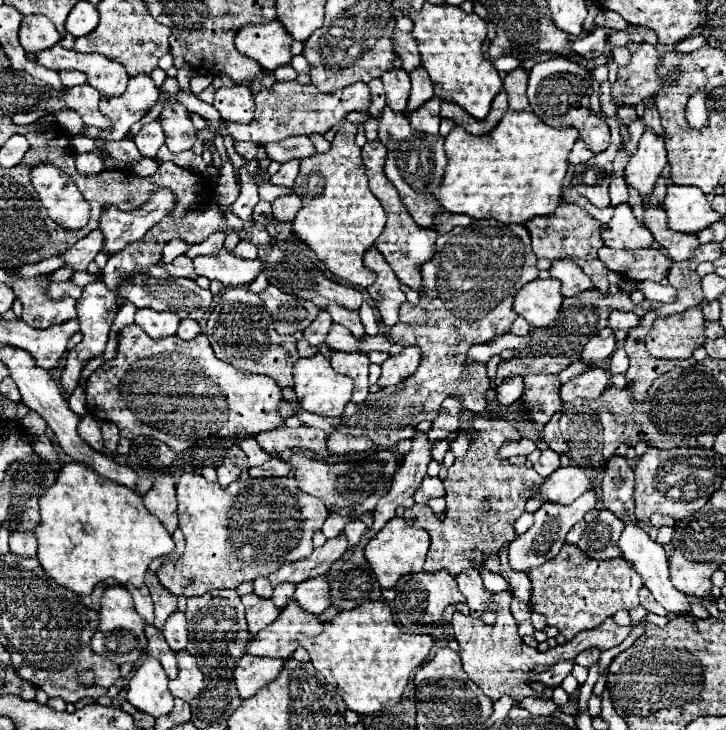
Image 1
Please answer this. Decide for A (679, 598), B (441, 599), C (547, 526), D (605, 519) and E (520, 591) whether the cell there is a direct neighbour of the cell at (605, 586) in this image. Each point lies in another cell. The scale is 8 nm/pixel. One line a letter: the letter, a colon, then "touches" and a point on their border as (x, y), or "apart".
A: touches (634, 568)
B: apart
C: touches (547, 561)
D: touches (594, 558)
E: touches (531, 586)

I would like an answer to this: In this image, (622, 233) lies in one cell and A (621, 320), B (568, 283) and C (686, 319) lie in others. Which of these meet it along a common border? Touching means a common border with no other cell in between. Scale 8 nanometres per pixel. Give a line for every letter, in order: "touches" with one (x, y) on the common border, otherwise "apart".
A: apart
B: apart
C: apart

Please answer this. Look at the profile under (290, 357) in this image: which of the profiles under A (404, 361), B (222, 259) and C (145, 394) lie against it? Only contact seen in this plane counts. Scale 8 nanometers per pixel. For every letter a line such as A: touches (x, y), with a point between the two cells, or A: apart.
A: apart
B: touches (236, 286)
C: touches (236, 366)

